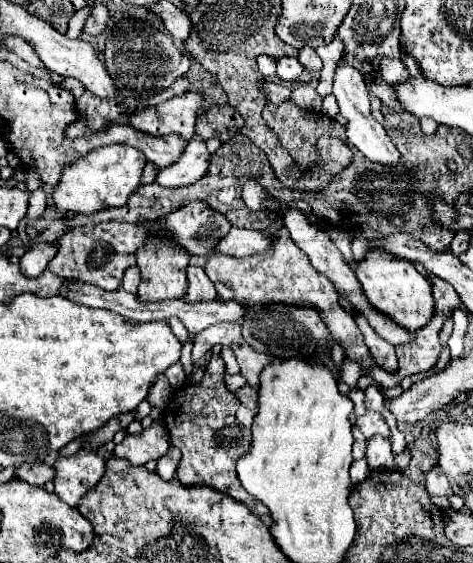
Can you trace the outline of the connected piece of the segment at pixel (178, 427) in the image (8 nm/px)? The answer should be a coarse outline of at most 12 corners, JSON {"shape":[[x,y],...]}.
{"shape":[[213,355],[199,383],[163,411],[183,453],[177,479],[209,485],[269,515],[243,491],[235,461],[251,429]]}

